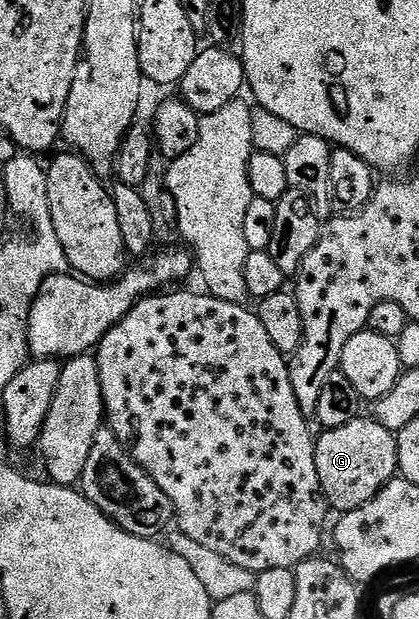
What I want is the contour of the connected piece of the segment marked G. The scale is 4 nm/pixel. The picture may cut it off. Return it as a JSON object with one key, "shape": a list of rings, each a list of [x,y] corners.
{"shape":[[[358,416],[350,423],[330,430],[322,429],[315,438],[315,468],[319,472],[319,484],[325,494],[325,500],[334,511],[354,510],[367,500],[371,500],[398,473],[397,469],[397,434],[383,428],[371,416]]]}

